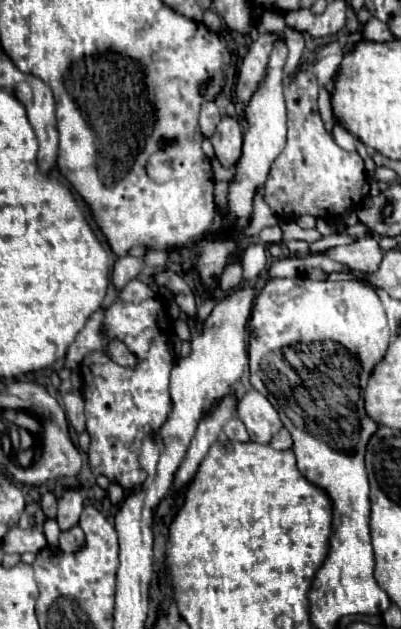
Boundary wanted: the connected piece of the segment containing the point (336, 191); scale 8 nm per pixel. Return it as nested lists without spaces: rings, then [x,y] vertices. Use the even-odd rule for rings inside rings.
[[[309,70],[299,72],[285,90],[285,104],[289,112],[287,146],[275,158],[265,180],[265,200],[281,222],[293,222],[303,214],[313,218],[345,216],[357,206],[361,188],[367,182],[361,156],[357,152],[345,152],[325,130],[317,110],[317,92],[319,84]]]

